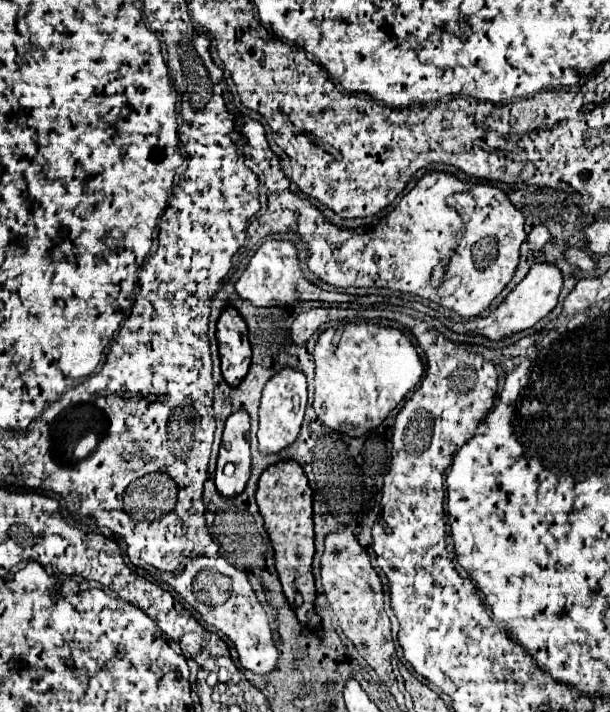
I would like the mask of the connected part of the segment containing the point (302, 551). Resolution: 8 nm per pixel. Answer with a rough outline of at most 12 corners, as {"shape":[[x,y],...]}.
{"shape":[[294,460],[270,464],[256,502],[302,626],[312,610],[312,490]]}

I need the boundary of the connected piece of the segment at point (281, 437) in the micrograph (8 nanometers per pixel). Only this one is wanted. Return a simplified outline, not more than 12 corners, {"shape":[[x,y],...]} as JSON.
{"shape":[[282,368],[262,390],[258,444],[292,444],[306,408],[306,374]]}

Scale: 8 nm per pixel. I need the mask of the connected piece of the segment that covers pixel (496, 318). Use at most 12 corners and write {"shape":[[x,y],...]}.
{"shape":[[534,264],[476,334],[532,328],[558,304],[562,272]]}

